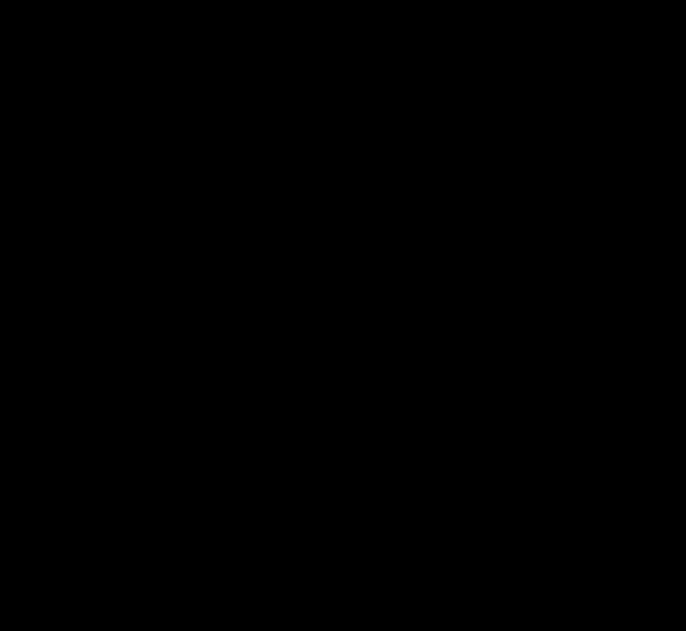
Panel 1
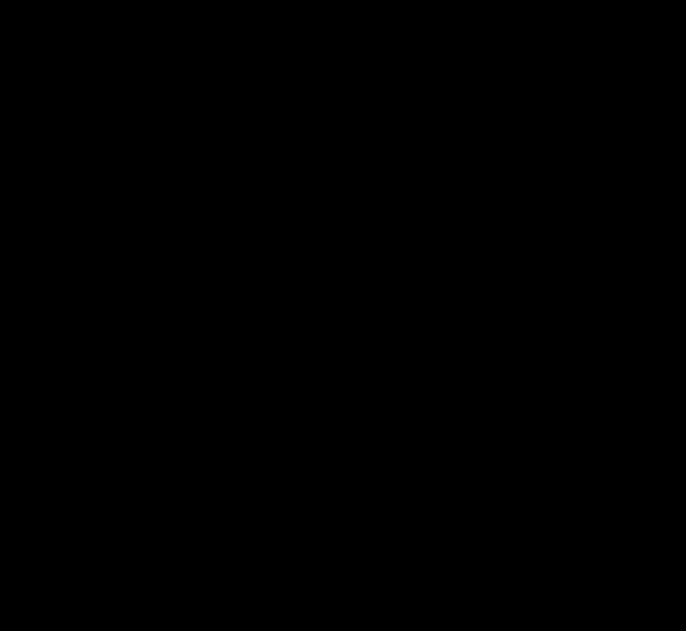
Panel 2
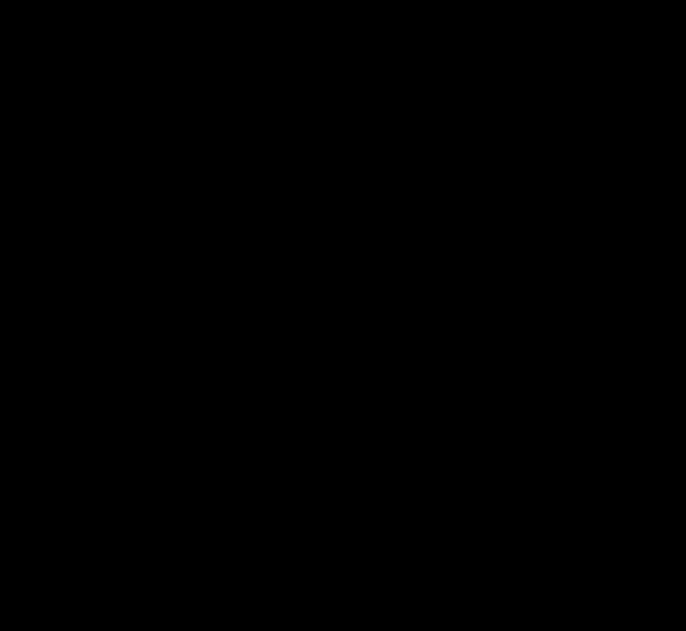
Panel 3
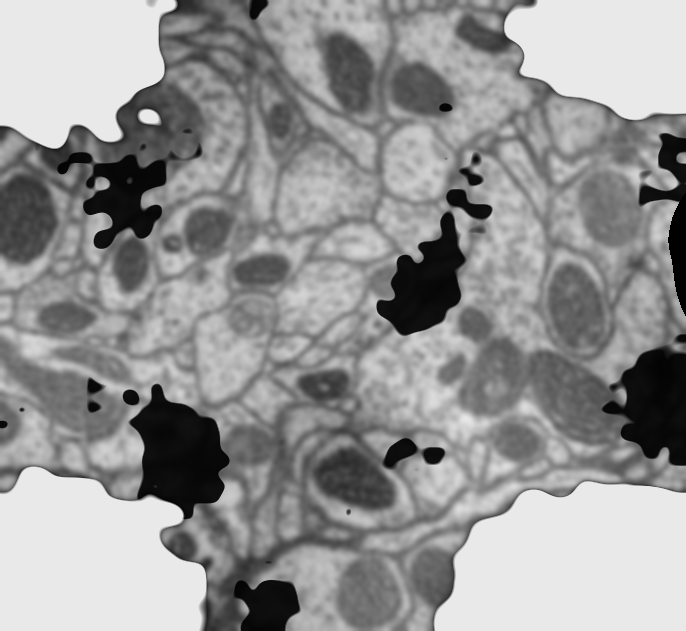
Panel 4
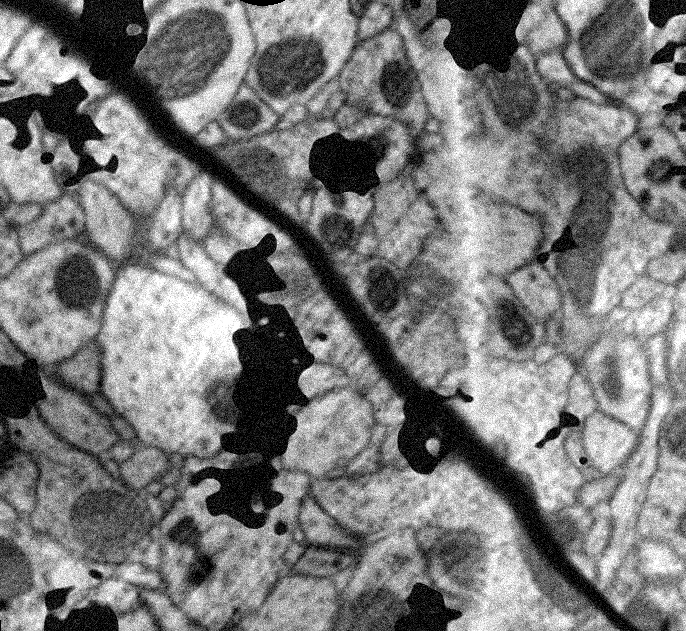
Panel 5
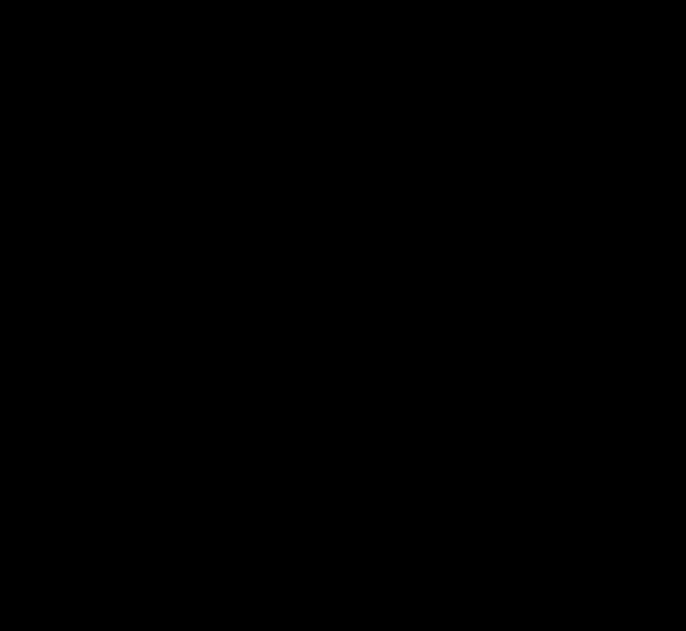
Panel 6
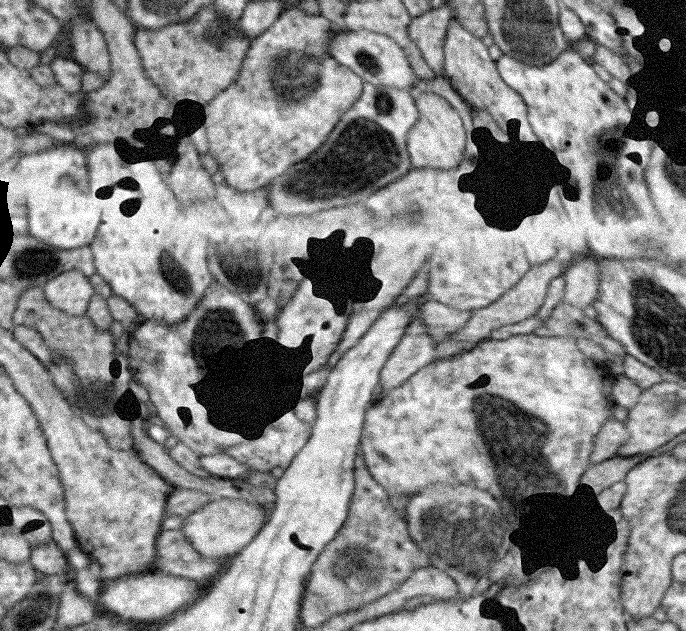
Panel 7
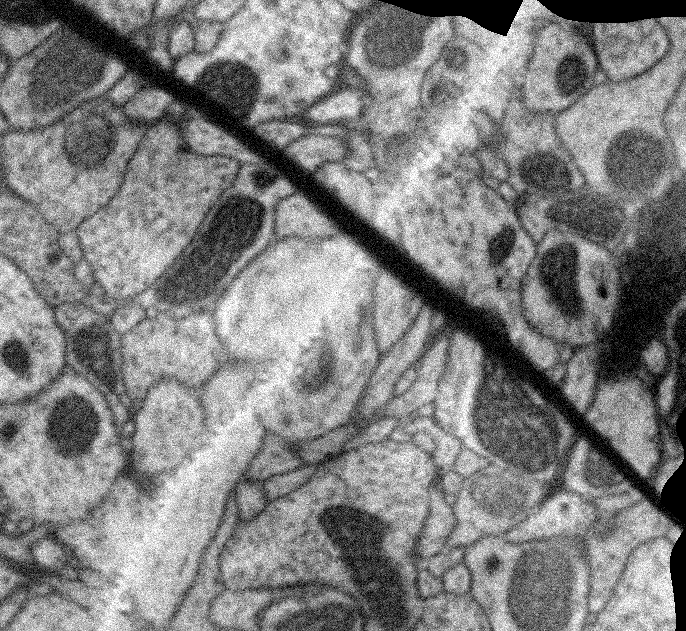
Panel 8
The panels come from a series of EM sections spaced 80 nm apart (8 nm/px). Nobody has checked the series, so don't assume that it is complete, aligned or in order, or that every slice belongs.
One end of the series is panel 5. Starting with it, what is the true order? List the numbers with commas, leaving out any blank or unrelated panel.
5, 4, 7, 8

